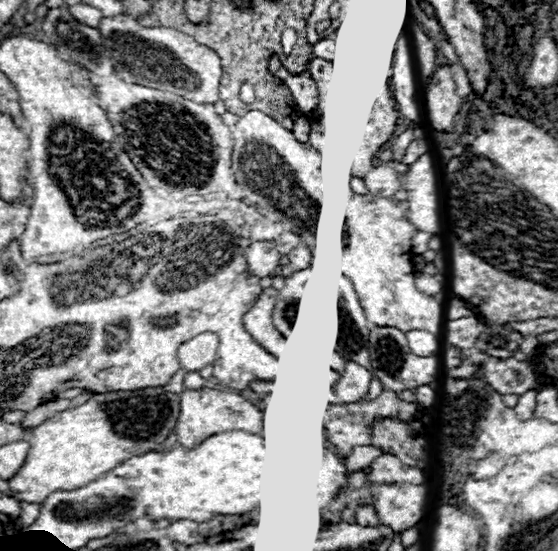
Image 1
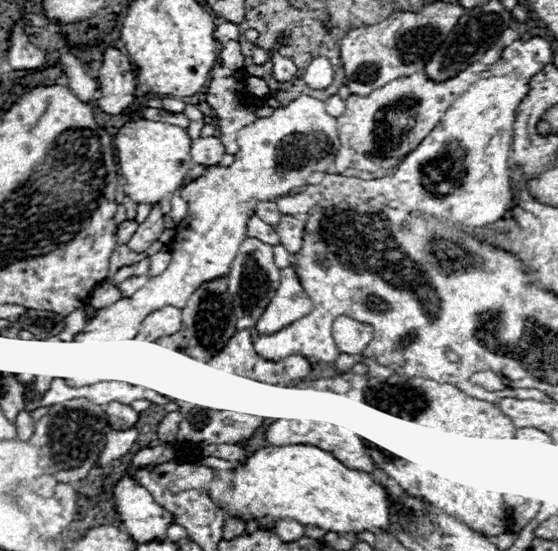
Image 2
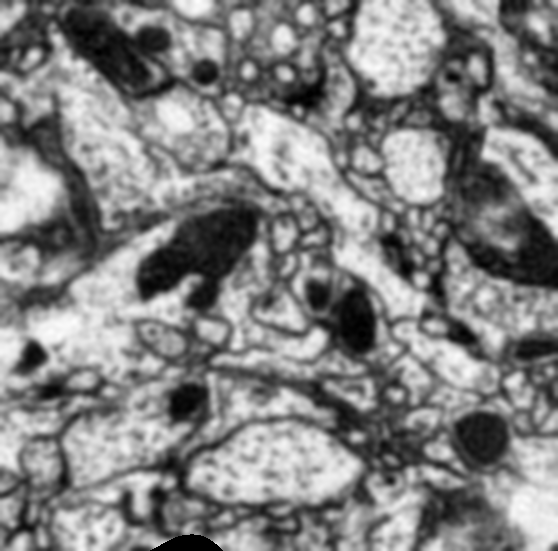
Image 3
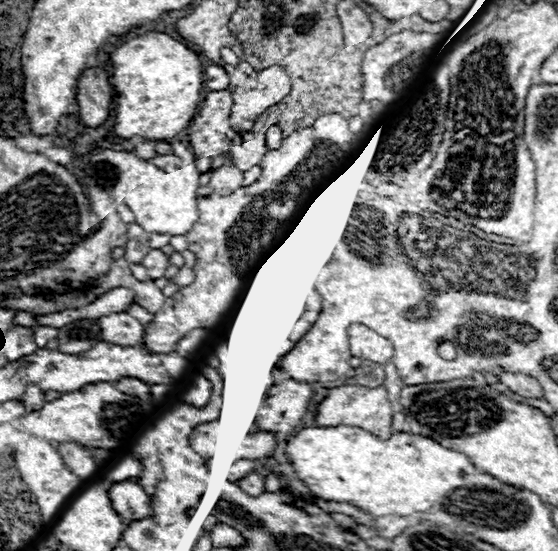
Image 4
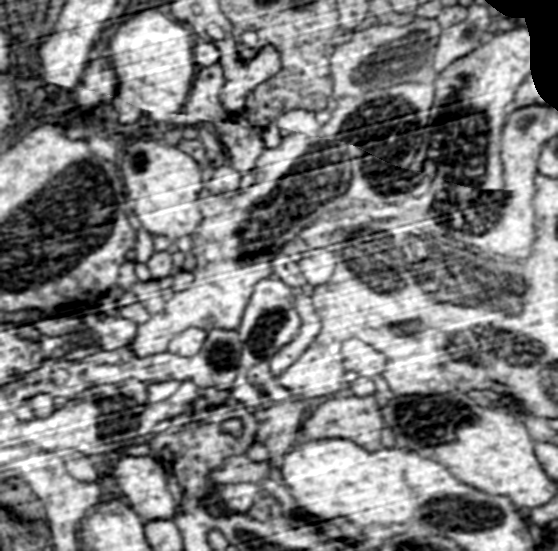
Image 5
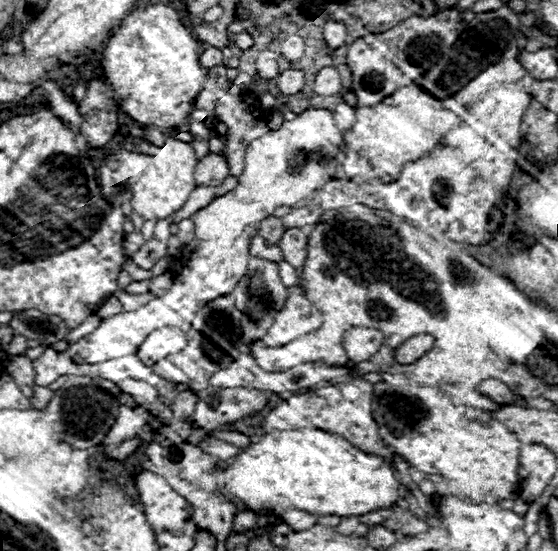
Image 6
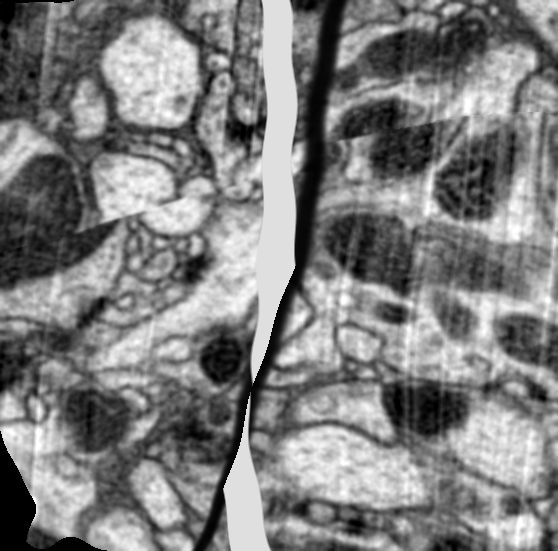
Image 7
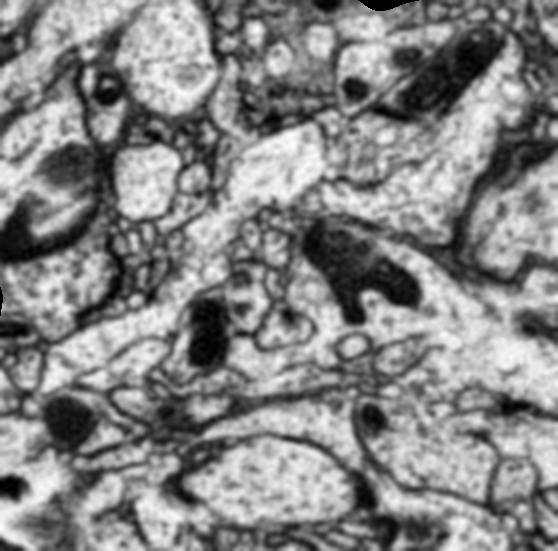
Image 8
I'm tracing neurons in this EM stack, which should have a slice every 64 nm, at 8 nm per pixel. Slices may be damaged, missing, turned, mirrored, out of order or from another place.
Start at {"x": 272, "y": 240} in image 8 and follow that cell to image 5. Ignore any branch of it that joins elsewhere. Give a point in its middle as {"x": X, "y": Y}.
{"x": 318, "y": 266}

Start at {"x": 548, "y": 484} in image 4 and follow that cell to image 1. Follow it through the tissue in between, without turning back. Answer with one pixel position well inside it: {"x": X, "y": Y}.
{"x": 74, "y": 447}

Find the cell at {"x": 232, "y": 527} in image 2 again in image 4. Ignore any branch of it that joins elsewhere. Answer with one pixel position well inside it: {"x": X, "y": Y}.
{"x": 253, "y": 484}

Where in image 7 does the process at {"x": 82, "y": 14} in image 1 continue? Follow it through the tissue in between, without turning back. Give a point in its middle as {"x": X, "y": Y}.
{"x": 454, "y": 9}

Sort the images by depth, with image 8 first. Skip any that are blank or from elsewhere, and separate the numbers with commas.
8, 3, 6, 2, 7, 1, 5, 4

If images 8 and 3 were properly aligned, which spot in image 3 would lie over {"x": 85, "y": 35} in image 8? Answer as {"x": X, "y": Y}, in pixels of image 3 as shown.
{"x": 477, "y": 17}

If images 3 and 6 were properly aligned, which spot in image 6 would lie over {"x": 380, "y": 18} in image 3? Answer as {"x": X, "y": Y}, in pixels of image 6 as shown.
{"x": 170, "y": 44}

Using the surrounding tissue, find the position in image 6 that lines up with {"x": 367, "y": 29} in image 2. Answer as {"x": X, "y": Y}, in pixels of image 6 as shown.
{"x": 376, "y": 36}

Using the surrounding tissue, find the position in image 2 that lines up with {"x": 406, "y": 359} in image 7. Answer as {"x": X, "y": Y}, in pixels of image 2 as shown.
{"x": 390, "y": 353}

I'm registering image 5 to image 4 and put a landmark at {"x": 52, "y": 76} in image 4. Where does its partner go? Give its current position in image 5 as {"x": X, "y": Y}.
{"x": 62, "y": 66}

